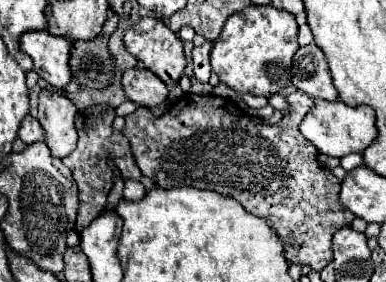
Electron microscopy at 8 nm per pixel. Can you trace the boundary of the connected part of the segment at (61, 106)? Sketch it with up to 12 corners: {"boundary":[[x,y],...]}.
{"boundary":[[42,89],[36,117],[52,155],[76,147],[76,105]]}

